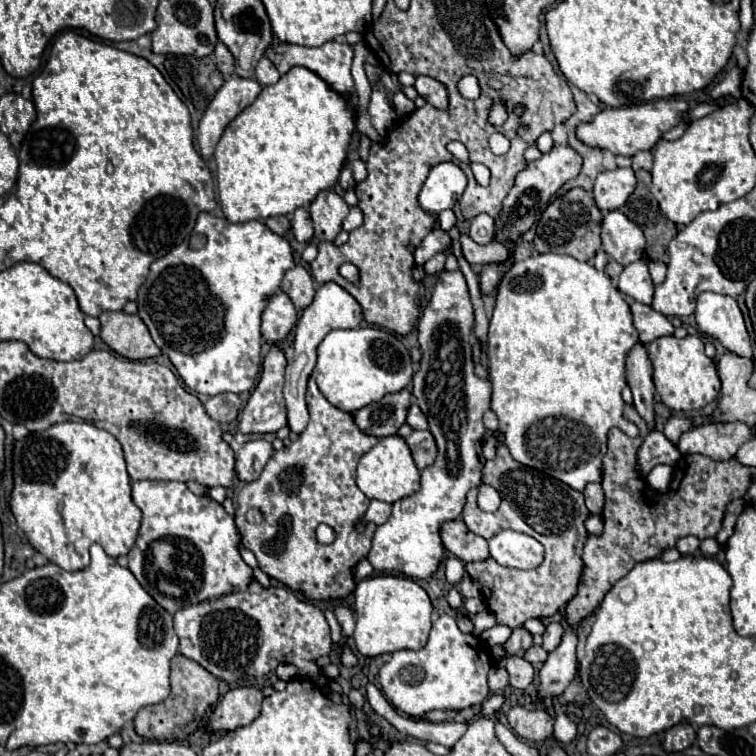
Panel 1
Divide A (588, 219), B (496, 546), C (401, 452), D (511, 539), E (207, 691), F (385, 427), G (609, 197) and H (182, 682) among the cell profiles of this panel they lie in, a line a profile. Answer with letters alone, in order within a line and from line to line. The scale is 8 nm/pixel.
A
B D
C
E H
F
G

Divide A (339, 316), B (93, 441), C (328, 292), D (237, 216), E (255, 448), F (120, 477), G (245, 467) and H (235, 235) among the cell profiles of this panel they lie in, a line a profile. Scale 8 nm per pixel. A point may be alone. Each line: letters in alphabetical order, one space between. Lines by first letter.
A C
B F
D
E G
H

